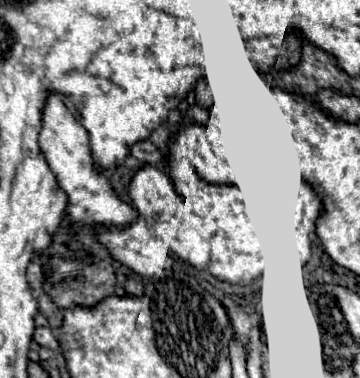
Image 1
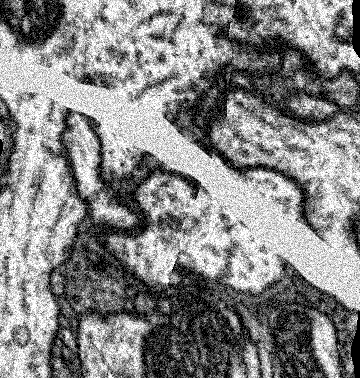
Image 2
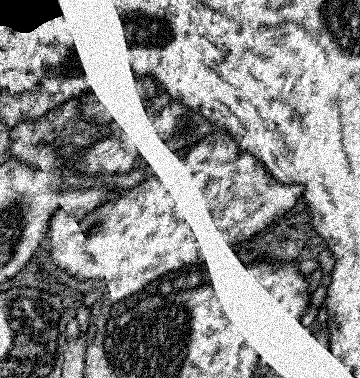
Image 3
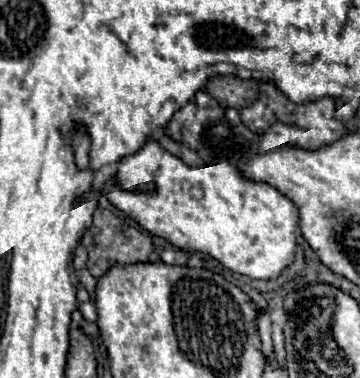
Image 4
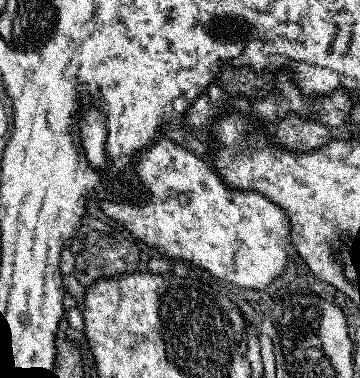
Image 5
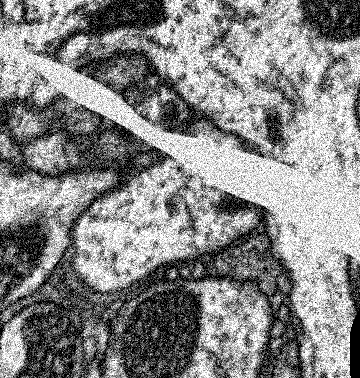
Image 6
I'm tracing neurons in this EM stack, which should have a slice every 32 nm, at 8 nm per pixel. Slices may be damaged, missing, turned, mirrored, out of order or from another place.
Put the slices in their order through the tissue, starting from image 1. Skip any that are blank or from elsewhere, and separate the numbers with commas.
1, 2, 5, 4, 6, 3

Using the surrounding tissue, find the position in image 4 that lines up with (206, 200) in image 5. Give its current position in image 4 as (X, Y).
(219, 193)

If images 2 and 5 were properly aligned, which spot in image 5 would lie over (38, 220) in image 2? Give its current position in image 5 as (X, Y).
(50, 188)

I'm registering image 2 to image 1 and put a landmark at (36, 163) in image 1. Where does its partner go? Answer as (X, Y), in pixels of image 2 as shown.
(57, 165)

